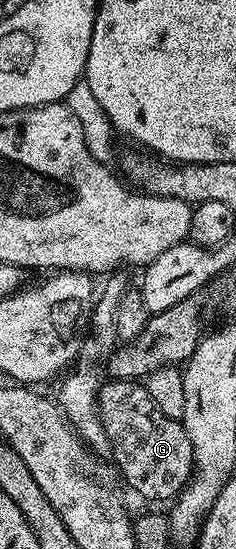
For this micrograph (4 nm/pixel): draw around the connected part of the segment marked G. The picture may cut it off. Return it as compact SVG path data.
M111 379L99 388L99 416L101 425L105 425L105 433L111 446L110 458L115 459L123 479L143 499L167 499L171 501L186 487L195 469L195 450L185 433L182 422L178 418L170 419L155 404L155 399L142 382L129 379Z

